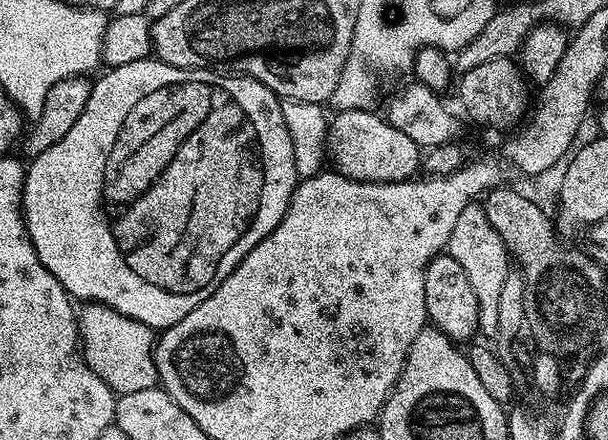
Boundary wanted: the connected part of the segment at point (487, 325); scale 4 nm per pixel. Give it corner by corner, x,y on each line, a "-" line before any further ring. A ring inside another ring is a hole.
468,204
466,209
462,209
462,214
458,217
453,232
450,233
450,241
446,249
462,266
474,291
475,300
478,301
479,325
477,330
479,334
484,335
485,340
495,340
498,333
499,298
501,298
504,282
508,274
512,272
512,263
505,243
490,225
490,221
486,220
481,204

